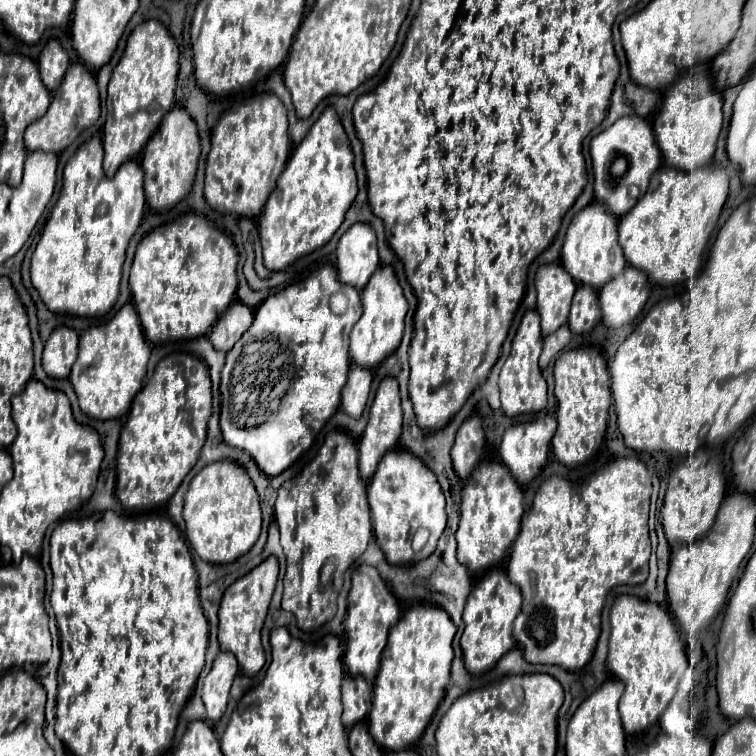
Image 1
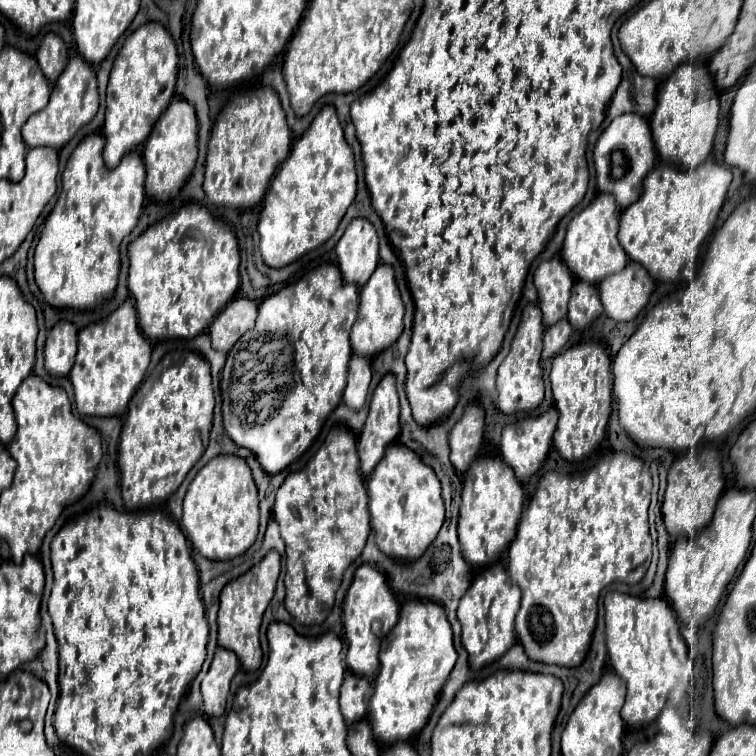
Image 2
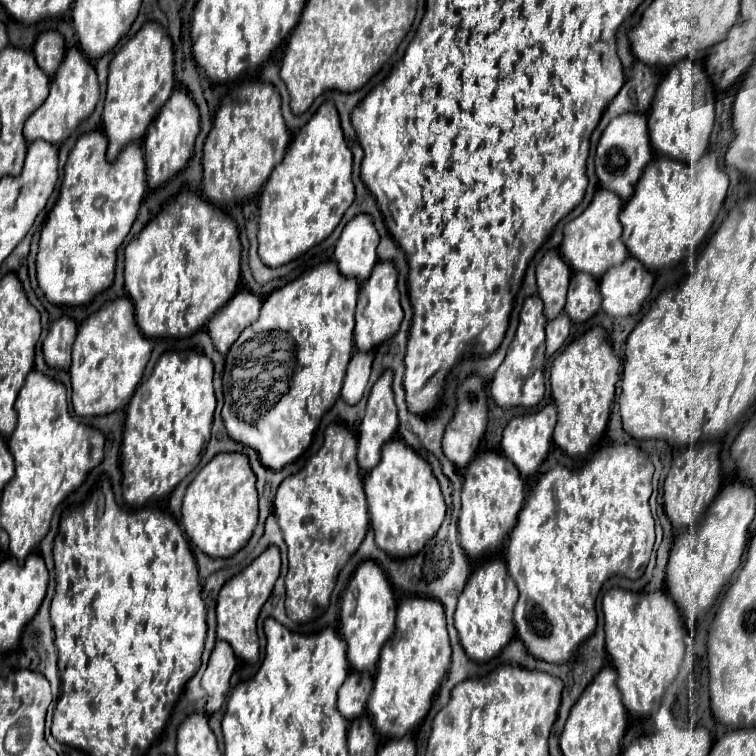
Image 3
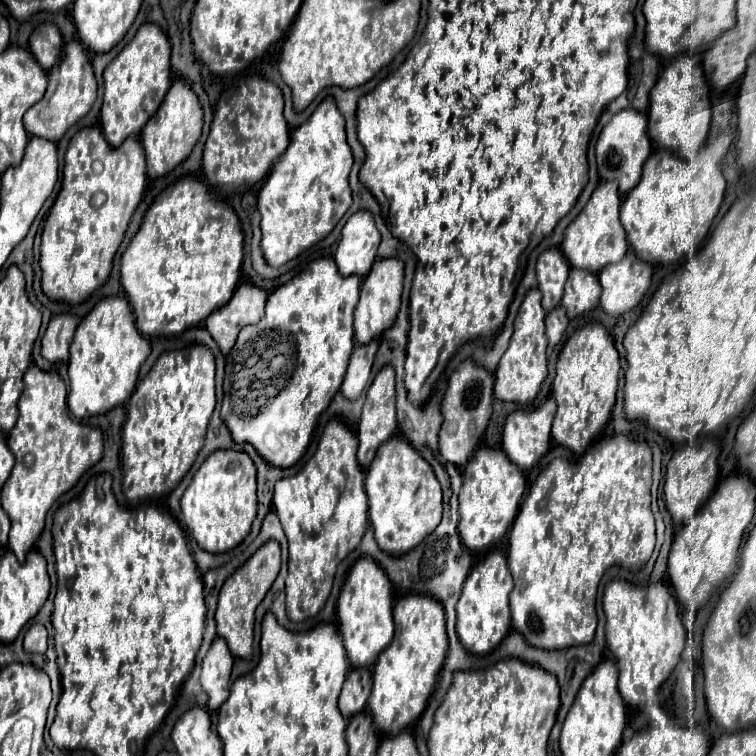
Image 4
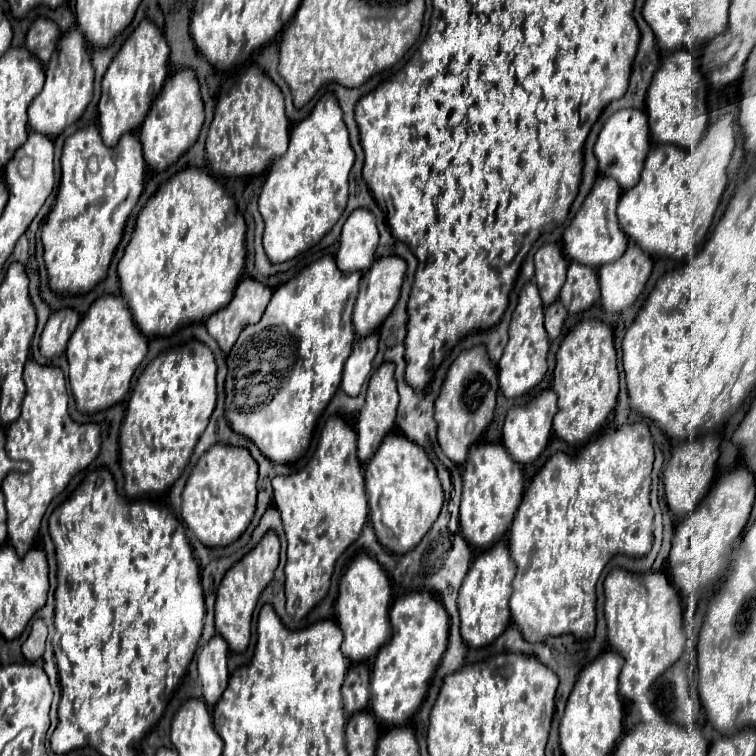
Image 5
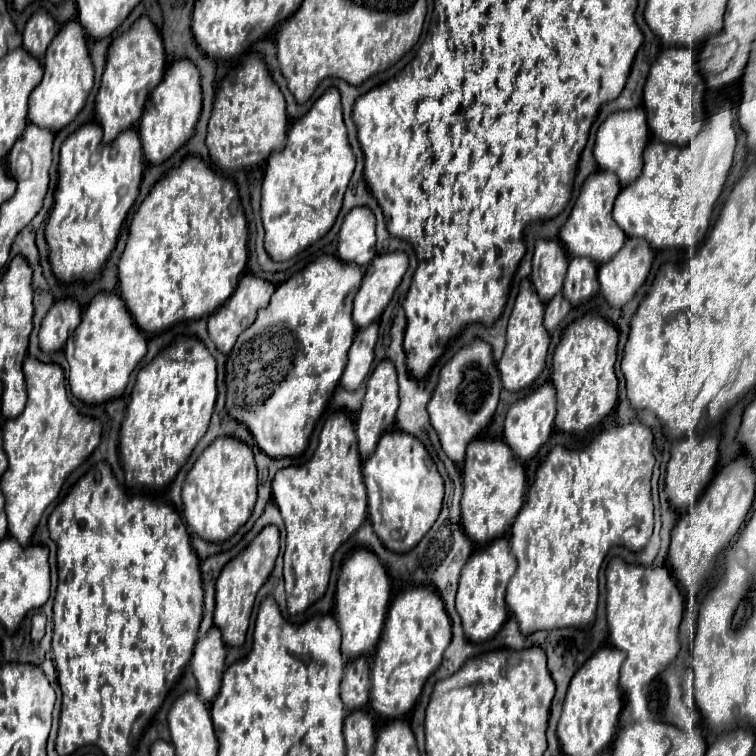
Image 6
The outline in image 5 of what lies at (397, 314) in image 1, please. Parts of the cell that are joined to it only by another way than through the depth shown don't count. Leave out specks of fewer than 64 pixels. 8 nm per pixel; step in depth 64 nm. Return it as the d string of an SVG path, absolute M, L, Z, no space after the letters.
M382 256L378 258L368 272L364 272L362 282L360 282L360 294L354 306L354 330L358 336L368 336L372 332L378 332L382 322L390 316L394 310L398 298L400 298L400 288L406 272L406 262L400 256Z

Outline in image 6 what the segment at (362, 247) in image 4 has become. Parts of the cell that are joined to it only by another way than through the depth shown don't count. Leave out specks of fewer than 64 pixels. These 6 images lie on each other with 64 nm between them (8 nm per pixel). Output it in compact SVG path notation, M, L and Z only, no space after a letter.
M352 208L338 232L338 258L366 268L376 256L376 220L368 208Z

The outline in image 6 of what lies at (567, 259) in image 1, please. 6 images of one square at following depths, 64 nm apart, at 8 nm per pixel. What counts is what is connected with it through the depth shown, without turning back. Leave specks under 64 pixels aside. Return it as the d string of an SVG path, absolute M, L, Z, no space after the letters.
M604 170L592 174L584 182L572 214L560 230L560 242L564 242L564 248L568 250L570 256L584 256L584 258L590 258L594 264L604 264L612 260L612 256L616 256L616 252L624 246L626 236L624 232L620 232L620 226L612 218L612 206L620 190L622 186L616 180L616 176Z

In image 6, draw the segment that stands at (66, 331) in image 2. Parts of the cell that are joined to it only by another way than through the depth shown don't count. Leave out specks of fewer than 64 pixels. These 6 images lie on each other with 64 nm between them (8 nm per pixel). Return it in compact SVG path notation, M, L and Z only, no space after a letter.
M74 300L56 302L42 320L42 328L38 336L40 350L46 354L62 350L68 334L74 332L76 326L80 324L80 316L82 316L80 306Z

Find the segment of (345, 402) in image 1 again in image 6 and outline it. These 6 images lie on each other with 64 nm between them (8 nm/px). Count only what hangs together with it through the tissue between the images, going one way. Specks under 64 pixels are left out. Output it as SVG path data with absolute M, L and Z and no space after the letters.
M370 324L364 330L358 330L354 344L348 352L348 364L342 374L340 386L346 390L358 390L360 384L366 380L372 360L374 360L374 344L378 340L378 324Z

